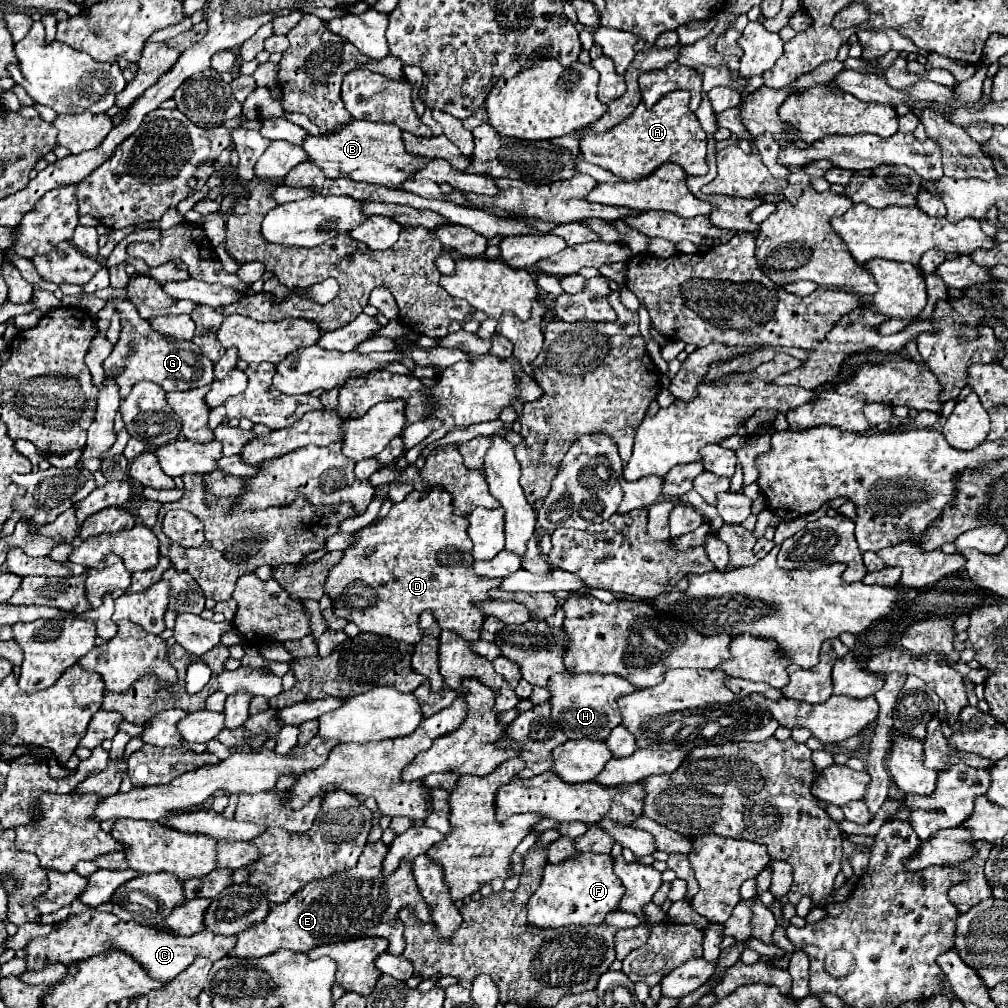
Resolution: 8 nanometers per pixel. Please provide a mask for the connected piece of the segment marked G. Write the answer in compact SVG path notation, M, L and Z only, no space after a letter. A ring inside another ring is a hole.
M112 299L110 303L116 303L116 311L120 311L122 330L118 342L114 345L114 351L104 361L104 369L108 371L108 367L124 367L124 375L116 377L116 383L120 383L122 397L126 397L138 381L154 381L162 385L164 391L188 391L192 387L210 385L214 381L214 363L202 355L198 345L194 345L192 341L166 339L162 333L154 331L148 321L140 319L136 307L132 307L128 299Z

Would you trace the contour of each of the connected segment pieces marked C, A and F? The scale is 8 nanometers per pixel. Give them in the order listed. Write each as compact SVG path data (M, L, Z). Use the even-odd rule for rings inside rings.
M90 909L82 915L70 917L62 923L58 923L58 929L52 931L48 937L44 939L34 939L28 943L26 951L26 965L30 971L42 969L48 963L60 961L64 965L74 963L74 961L82 961L88 959L92 955L110 951L110 949L120 949L126 951L128 955L132 955L136 961L140 961L142 967L146 967L148 975L152 975L158 981L170 983L178 973L182 973L188 965L192 965L192 961L196 957L208 957L210 961L218 961L226 955L232 953L236 945L236 937L222 937L216 935L212 931L202 931L200 935L192 935L192 937L182 937L182 935L170 935L170 933L162 933L162 931L154 931L152 927L144 927L138 925L136 921L122 921L118 919L114 913L100 913L96 909Z
M672 91L652 109L646 109L644 103L640 103L628 119L620 121L610 131L600 135L584 135L580 141L580 159L612 171L624 181L644 179L662 163L676 163L688 175L706 175L708 135L700 127L696 115L688 109L688 99L688 91Z
M580 853L572 861L548 865L540 887L528 901L528 921L542 929L568 925L600 925L624 895L624 885L614 873L612 855Z

